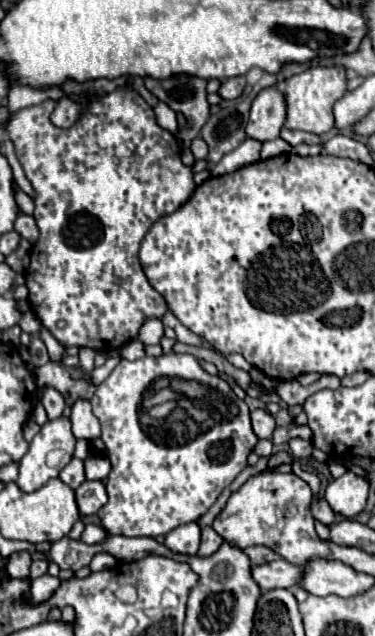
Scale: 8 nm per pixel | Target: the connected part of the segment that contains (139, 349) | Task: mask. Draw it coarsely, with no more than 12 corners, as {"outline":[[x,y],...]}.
{"outline":[[132,340],[122,346],[126,360],[146,356],[142,342]]}

